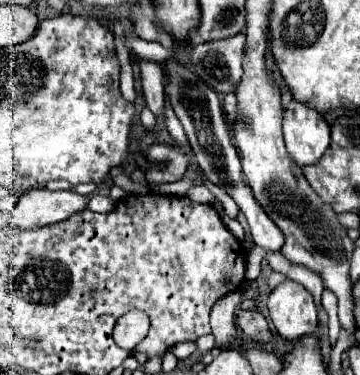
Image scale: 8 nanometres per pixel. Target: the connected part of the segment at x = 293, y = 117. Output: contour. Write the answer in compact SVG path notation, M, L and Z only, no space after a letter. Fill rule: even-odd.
M295 100L283 114L283 134L287 152L299 168L319 164L331 144L331 128L325 118Z

